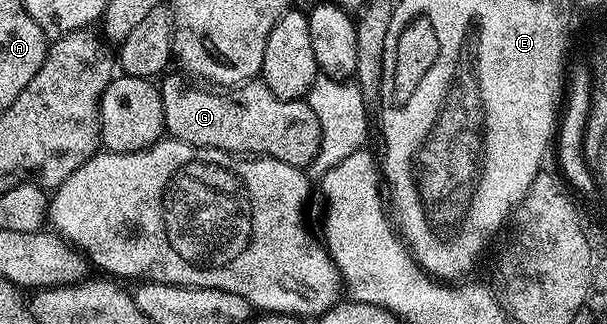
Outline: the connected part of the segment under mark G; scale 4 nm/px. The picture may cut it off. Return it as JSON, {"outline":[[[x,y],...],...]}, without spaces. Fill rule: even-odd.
{"outline":[[[182,72],[170,73],[162,78],[159,94],[163,104],[163,128],[174,140],[187,141],[191,145],[200,145],[206,149],[224,149],[226,153],[236,155],[272,157],[281,159],[281,163],[300,167],[306,167],[318,155],[321,145],[321,125],[317,123],[317,115],[313,115],[306,100],[277,99],[277,95],[273,95],[273,91],[269,91],[269,87],[259,79],[244,81],[241,85],[223,91],[223,94],[214,93],[211,90],[214,88],[211,87],[187,89],[188,78]]]}

